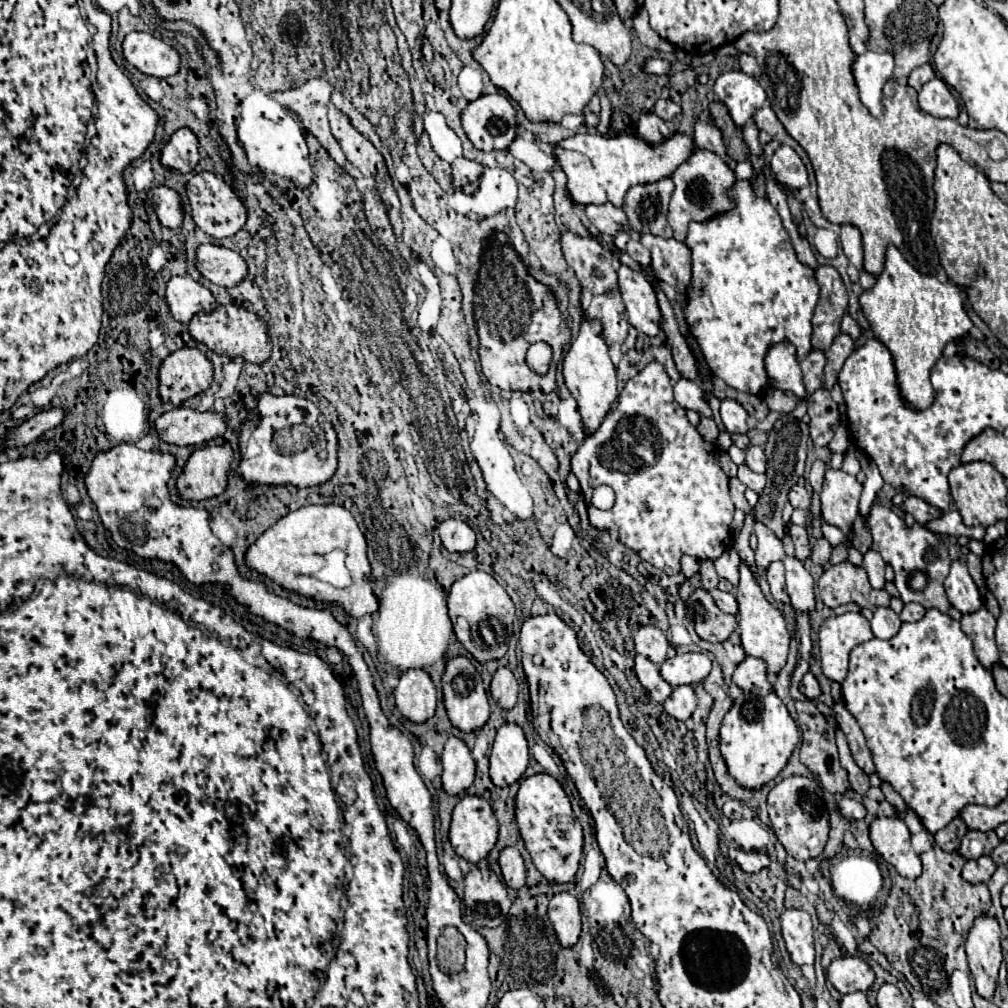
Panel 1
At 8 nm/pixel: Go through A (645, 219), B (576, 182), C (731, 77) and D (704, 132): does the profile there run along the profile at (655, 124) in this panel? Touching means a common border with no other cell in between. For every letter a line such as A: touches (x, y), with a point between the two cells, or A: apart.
A: apart
B: touches (650, 142)
C: apart
D: apart

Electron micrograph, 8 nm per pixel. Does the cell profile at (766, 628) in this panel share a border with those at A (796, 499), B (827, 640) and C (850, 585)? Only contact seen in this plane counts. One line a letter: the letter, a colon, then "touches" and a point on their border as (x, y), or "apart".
A: apart
B: apart
C: apart

